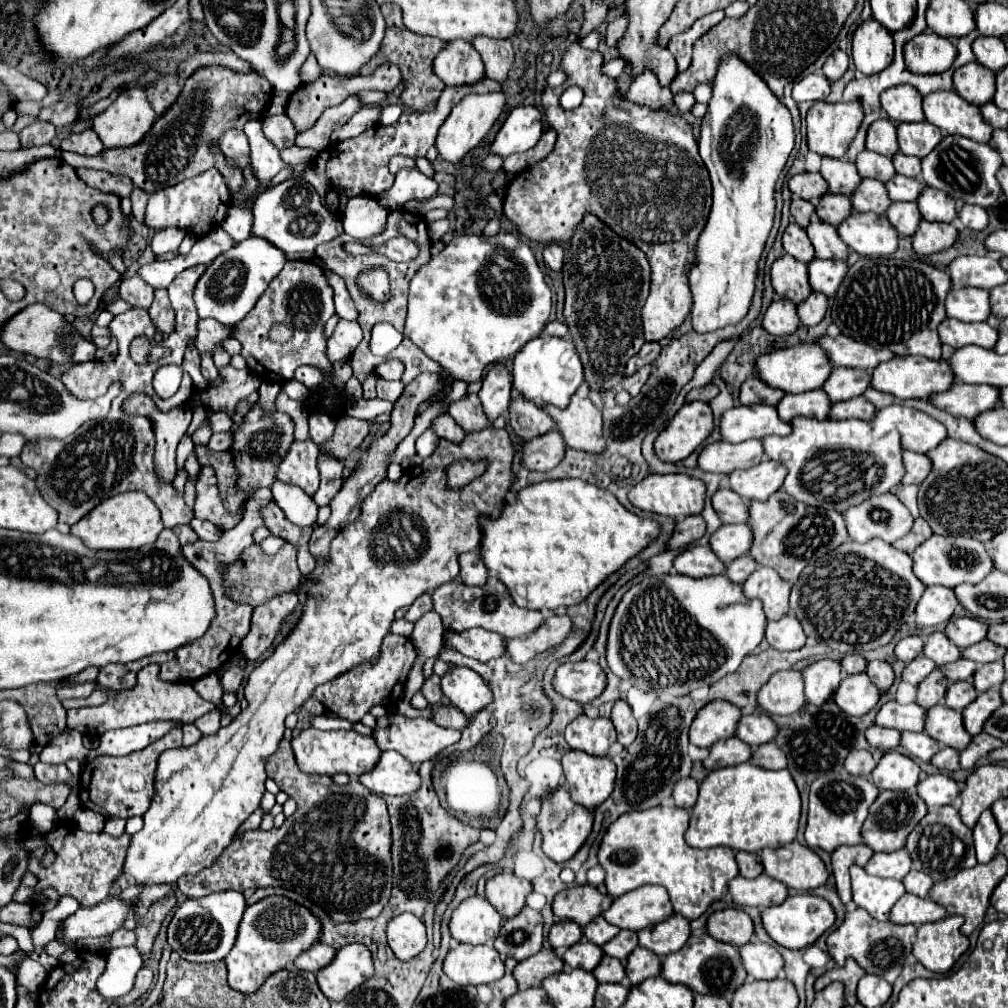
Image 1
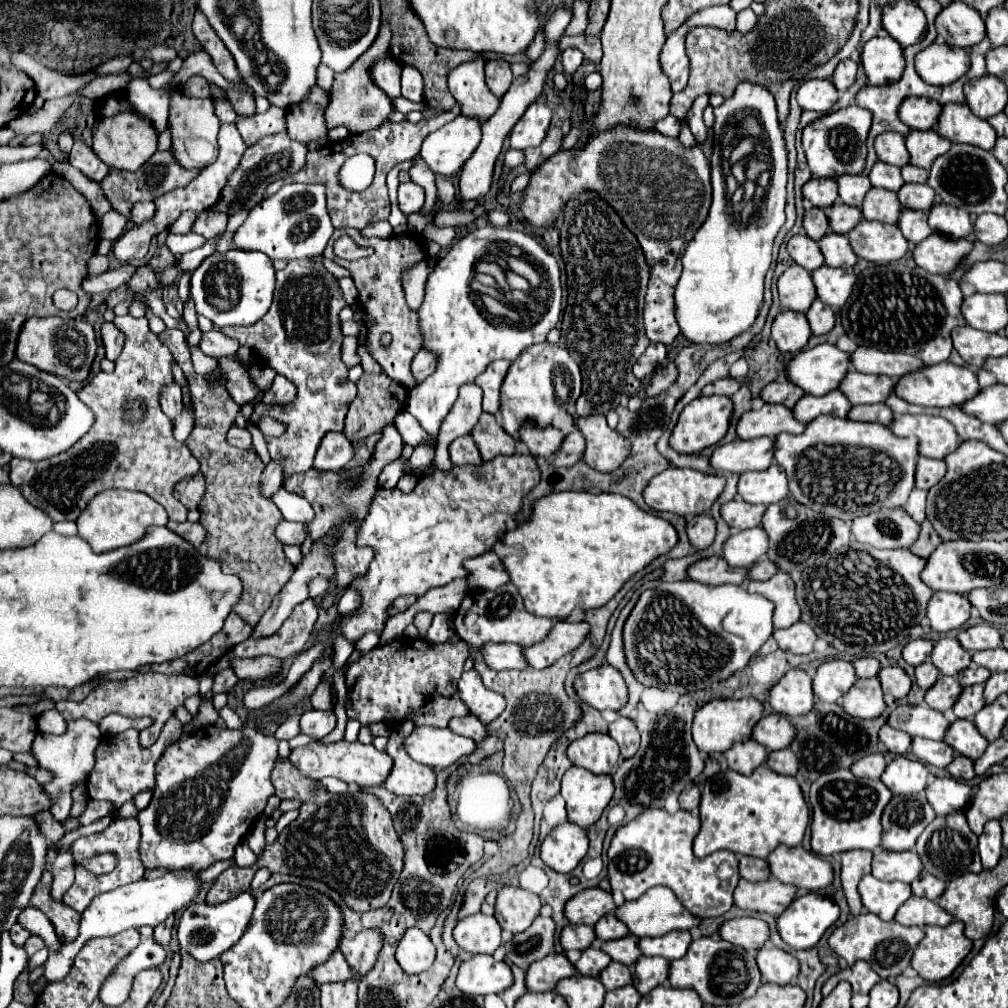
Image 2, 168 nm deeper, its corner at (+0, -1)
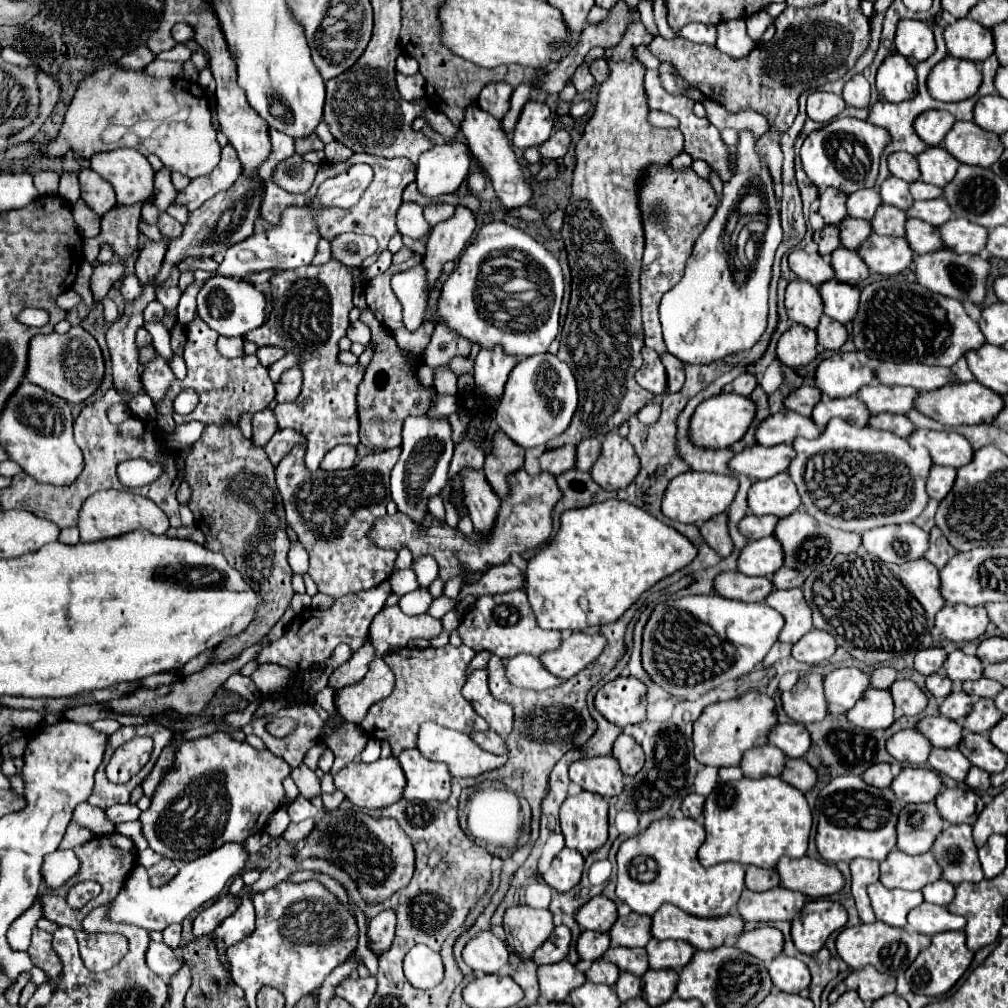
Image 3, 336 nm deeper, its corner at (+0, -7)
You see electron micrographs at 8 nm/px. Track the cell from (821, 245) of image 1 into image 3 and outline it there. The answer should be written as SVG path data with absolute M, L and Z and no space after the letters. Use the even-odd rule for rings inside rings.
M844 246L832 252L832 268L836 272L836 280L846 284L858 284L870 276L864 260L854 250L846 250Z

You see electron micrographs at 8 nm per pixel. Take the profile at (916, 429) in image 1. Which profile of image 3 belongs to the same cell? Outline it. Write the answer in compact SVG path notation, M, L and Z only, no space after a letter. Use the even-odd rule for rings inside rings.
M914 430L908 438L910 446L924 446L934 464L940 466L952 466L960 468L968 462L972 462L974 448L970 442L956 432L936 432L936 430Z

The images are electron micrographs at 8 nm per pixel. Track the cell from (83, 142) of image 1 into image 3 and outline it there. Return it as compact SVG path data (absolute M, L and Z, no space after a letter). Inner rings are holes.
M82 168L78 180L82 188L82 200L86 202L86 206L92 212L96 212L98 216L104 216L106 212L110 212L116 206L114 190L100 174L96 174L90 168Z

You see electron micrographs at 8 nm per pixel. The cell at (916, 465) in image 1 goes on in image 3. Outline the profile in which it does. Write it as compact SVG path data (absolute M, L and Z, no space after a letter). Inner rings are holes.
M934 466L932 474L928 476L928 494L934 500L946 498L946 494L952 490L956 480L956 468L952 466Z

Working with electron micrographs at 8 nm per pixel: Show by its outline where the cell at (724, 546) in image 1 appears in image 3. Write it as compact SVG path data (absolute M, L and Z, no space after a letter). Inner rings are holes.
M774 536L750 542L738 558L738 570L746 576L772 578L780 566L784 566L784 548Z

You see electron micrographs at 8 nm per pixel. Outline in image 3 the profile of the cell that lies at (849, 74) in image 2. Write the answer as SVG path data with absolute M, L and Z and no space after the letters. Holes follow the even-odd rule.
M862 74L852 76L846 82L842 96L844 96L844 100L846 100L848 106L868 108L870 106L870 84L868 84L868 80Z

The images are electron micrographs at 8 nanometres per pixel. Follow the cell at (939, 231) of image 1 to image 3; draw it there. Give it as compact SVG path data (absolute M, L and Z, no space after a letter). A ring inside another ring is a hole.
M944 248L944 250L938 250L936 254L916 256L914 272L916 272L920 286L928 288L930 292L942 294L946 298L954 298L962 304L972 302L972 304L980 306L984 302L986 290L988 290L986 282L990 276L990 262L982 260L980 256L972 256L972 254L952 254L952 250Z

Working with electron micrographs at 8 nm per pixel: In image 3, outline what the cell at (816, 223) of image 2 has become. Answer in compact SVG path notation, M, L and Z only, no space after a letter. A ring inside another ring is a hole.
M826 226L822 232L816 232L814 242L818 244L818 252L822 256L830 256L840 246L840 230L838 230L838 226Z

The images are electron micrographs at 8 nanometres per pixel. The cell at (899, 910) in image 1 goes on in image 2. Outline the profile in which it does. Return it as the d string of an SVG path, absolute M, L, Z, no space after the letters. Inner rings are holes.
M910 896L896 912L894 916L896 922L904 926L926 926L926 924L936 924L936 926L946 926L952 922L952 916L944 912L936 902L928 898L918 898Z

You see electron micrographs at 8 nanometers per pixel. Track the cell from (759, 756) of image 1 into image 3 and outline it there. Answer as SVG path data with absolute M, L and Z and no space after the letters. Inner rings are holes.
M792 758L792 760L786 762L782 780L792 784L794 788L798 788L802 792L808 792L808 790L812 790L816 786L818 772L808 762L804 762L804 758Z

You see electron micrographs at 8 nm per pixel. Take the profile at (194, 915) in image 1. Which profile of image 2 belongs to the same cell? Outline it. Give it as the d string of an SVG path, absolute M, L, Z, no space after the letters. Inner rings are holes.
M242 892L236 898L222 904L206 904L206 902L190 904L184 910L176 930L180 950L194 956L198 962L208 962L212 958L218 958L222 952L226 952L240 940L250 922L252 910L254 910L254 898L248 892Z

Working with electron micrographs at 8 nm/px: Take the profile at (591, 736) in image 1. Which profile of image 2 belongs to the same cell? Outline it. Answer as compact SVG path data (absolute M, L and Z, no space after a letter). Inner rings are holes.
M592 732L570 742L568 758L594 774L610 774L620 760L620 748L610 734Z

